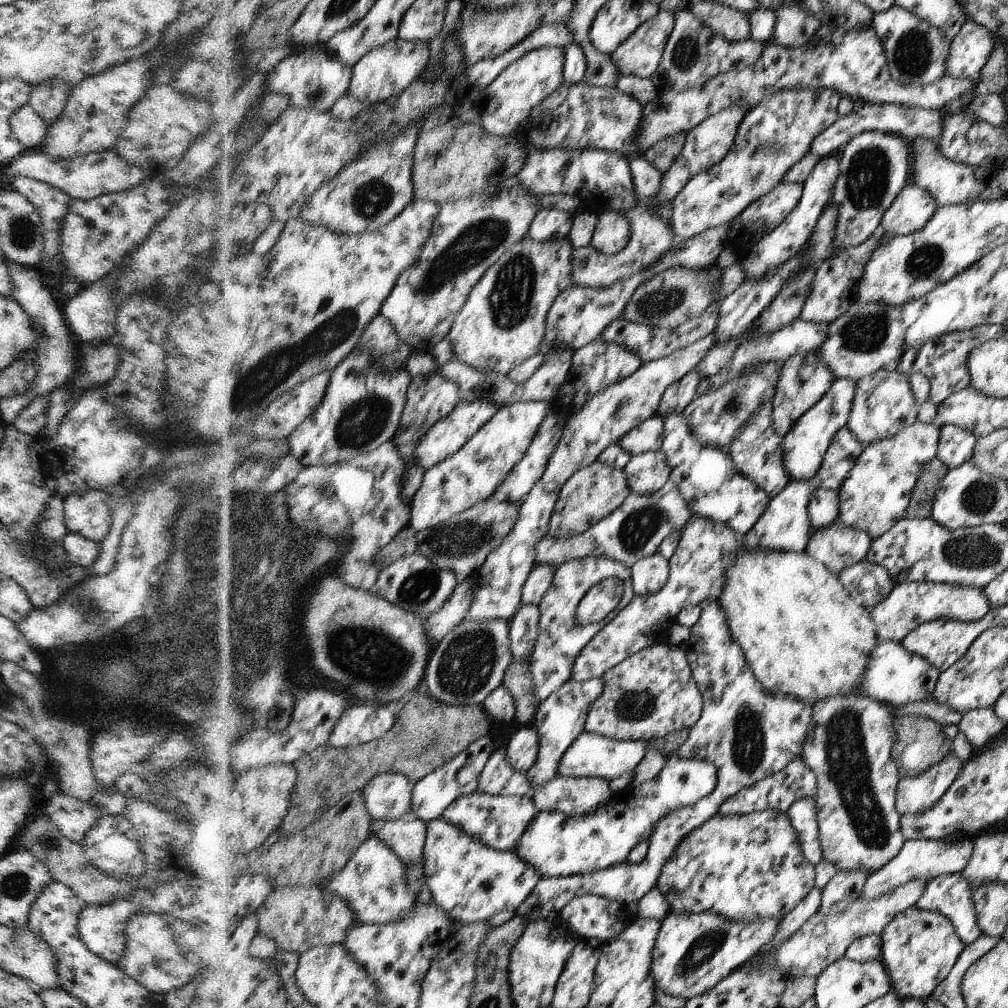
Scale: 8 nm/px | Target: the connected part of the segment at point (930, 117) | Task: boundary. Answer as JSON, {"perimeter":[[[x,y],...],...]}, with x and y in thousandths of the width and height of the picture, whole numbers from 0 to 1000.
{"perimeter":[[[853,102],[845,113],[833,116],[831,121],[825,123],[823,127],[820,127],[812,137],[808,138],[803,152],[815,156],[832,153],[833,148],[836,148],[841,141],[847,139],[849,135],[857,133],[857,131],[890,133],[891,135],[900,135],[901,139],[907,139],[907,135],[909,135],[909,137],[927,139],[931,144],[936,127],[937,113],[933,108],[898,106],[887,102],[867,104]]]}

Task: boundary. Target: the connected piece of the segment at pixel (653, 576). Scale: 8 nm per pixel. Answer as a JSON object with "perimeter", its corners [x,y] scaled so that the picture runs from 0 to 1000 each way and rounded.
{"perimeter":[[[651,549],[635,556],[626,563],[626,576],[633,591],[643,591],[655,587],[665,573],[665,556]]]}

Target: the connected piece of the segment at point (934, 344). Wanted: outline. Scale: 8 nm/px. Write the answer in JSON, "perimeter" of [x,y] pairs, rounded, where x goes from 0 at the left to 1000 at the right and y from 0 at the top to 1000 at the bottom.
{"perimeter":[[[975,321],[968,323],[968,325],[963,325],[962,327],[936,331],[931,335],[922,337],[913,346],[908,347],[902,345],[899,347],[895,355],[893,355],[889,366],[891,369],[901,372],[902,374],[909,370],[919,372],[924,381],[924,392],[922,396],[930,402],[935,401],[935,399],[937,399],[940,393],[944,393],[946,389],[952,389],[952,387],[956,387],[963,382],[959,360],[962,347],[966,347],[968,343],[972,343],[972,341],[976,341],[978,338],[996,334],[997,329],[998,327],[996,327],[996,322],[994,321]]]}

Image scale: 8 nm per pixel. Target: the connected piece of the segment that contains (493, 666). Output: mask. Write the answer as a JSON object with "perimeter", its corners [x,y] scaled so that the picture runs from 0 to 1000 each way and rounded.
{"perimeter":[[[460,615],[458,621],[446,627],[444,633],[431,644],[422,684],[434,693],[450,700],[478,699],[488,685],[499,680],[502,665],[508,659],[505,620],[502,615]]]}

